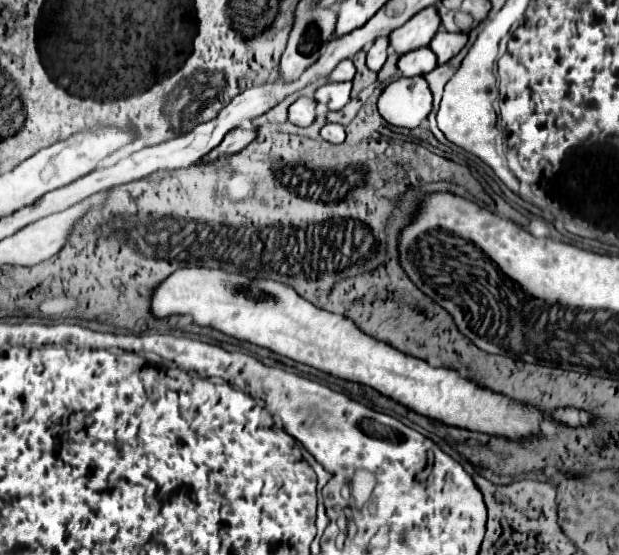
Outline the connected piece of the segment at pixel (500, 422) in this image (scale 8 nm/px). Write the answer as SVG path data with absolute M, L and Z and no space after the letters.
M181 267L181 271L175 271L153 289L149 311L153 311L153 317L157 319L189 313L199 327L211 327L233 339L265 347L329 375L369 385L419 415L459 429L499 435L509 441L523 441L539 437L539 425L545 419L555 419L573 429L589 427L595 421L595 417L583 409L561 407L547 413L537 411L537 407L525 407L525 403L513 403L513 399L495 395L495 391L485 391L485 387L469 383L469 379L453 369L431 367L423 359L409 357L395 347L365 335L353 321L315 307L297 295L293 287L285 287L285 283L273 279L249 279L243 273L231 273L225 269Z

